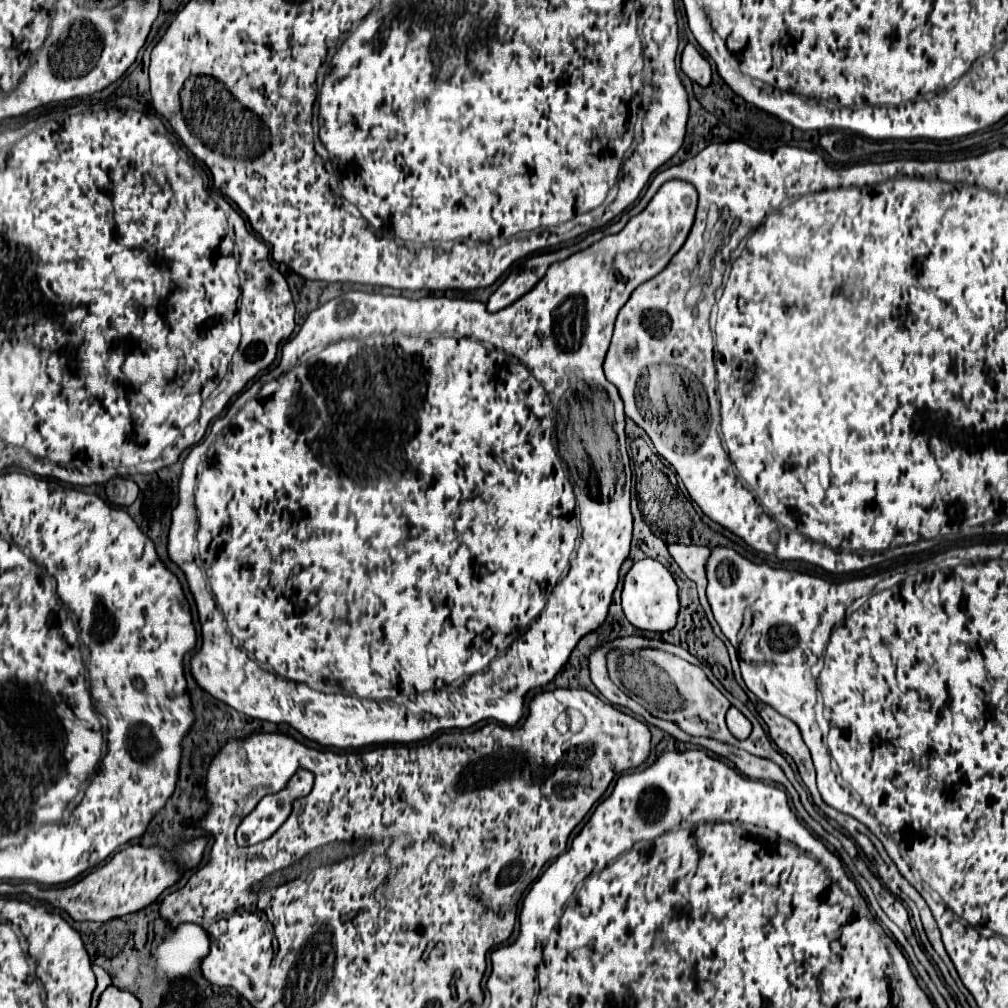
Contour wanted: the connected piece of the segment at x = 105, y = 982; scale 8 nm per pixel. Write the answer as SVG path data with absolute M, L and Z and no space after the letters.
M94 966L94 974L96 974L96 980L98 980L98 986L96 986L96 990L94 990L94 996L92 996L92 1002L96 1004L98 1002L98 998L100 998L100 994L112 984L112 978L110 978L110 974L108 972L104 972L100 966Z

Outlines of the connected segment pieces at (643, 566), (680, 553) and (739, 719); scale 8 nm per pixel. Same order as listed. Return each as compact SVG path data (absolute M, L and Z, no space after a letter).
M644 558L632 566L632 570L626 574L624 590L622 590L622 608L632 626L638 630L648 632L668 632L676 626L680 600L678 600L678 586L674 576L668 572L668 568L652 558Z
M670 544L668 546L672 558L676 560L676 564L682 568L682 572L696 582L698 586L698 596L700 602L706 610L706 614L710 616L710 608L708 608L708 600L706 600L706 560L710 556L710 550L706 546L684 546L684 544Z
M732 706L732 708L728 710L728 714L726 714L726 722L728 722L730 732L732 732L738 740L746 740L746 738L750 736L750 732L752 732L750 720L748 720L740 710L736 710L734 706Z

